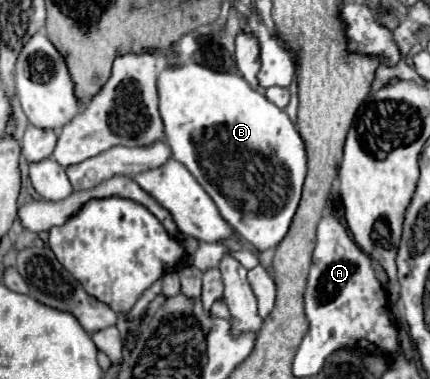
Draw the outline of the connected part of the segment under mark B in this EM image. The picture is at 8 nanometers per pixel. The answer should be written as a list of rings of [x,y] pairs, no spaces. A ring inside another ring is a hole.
[[[197,63],[165,67],[159,75],[157,89],[159,111],[165,123],[165,143],[171,147],[173,157],[189,169],[215,201],[221,217],[243,241],[257,251],[275,249],[291,227],[305,181],[305,145],[287,113],[267,101],[261,91],[251,89],[243,77],[217,73]]]

